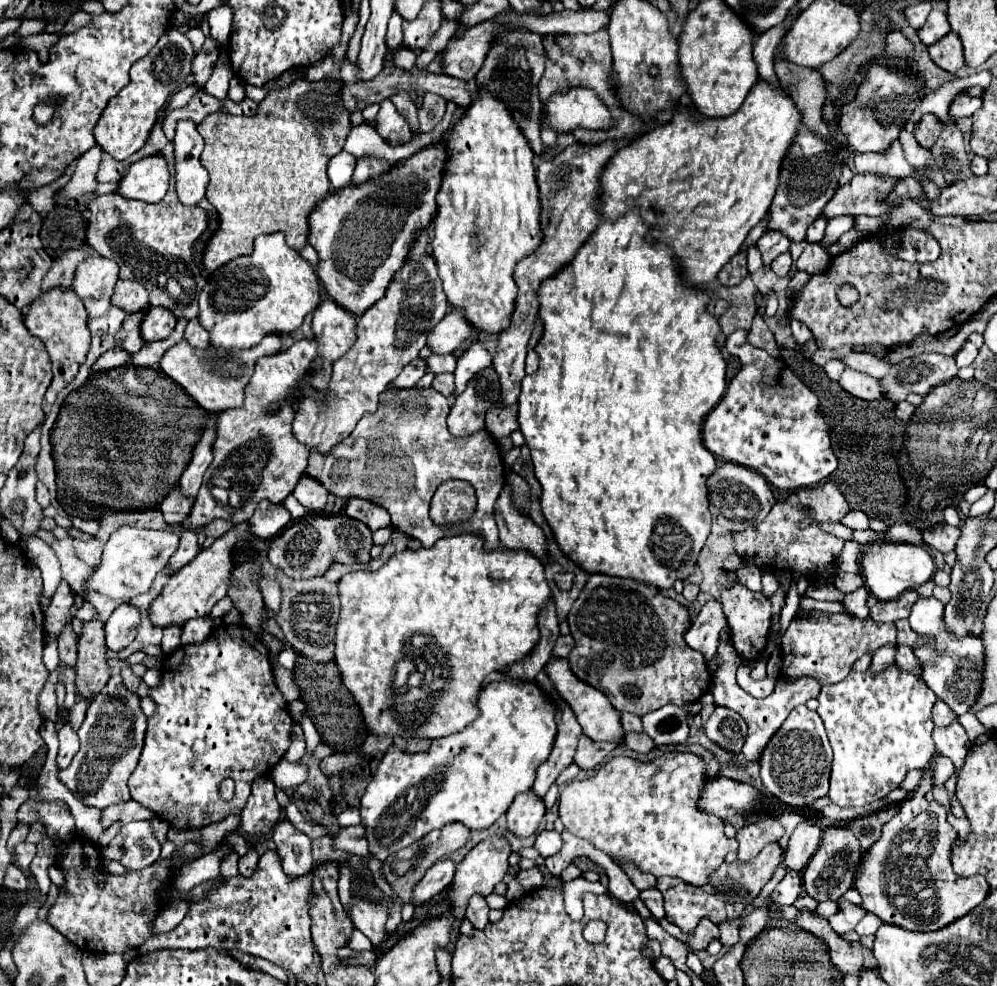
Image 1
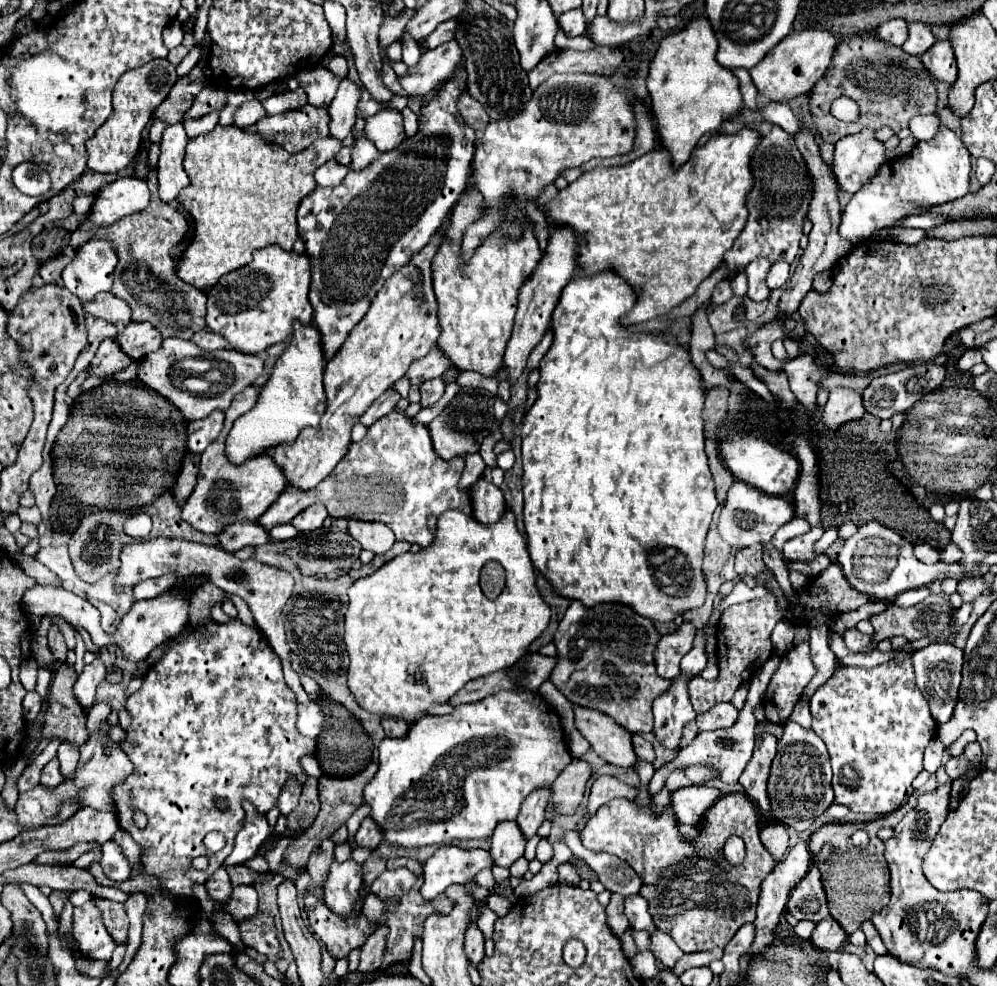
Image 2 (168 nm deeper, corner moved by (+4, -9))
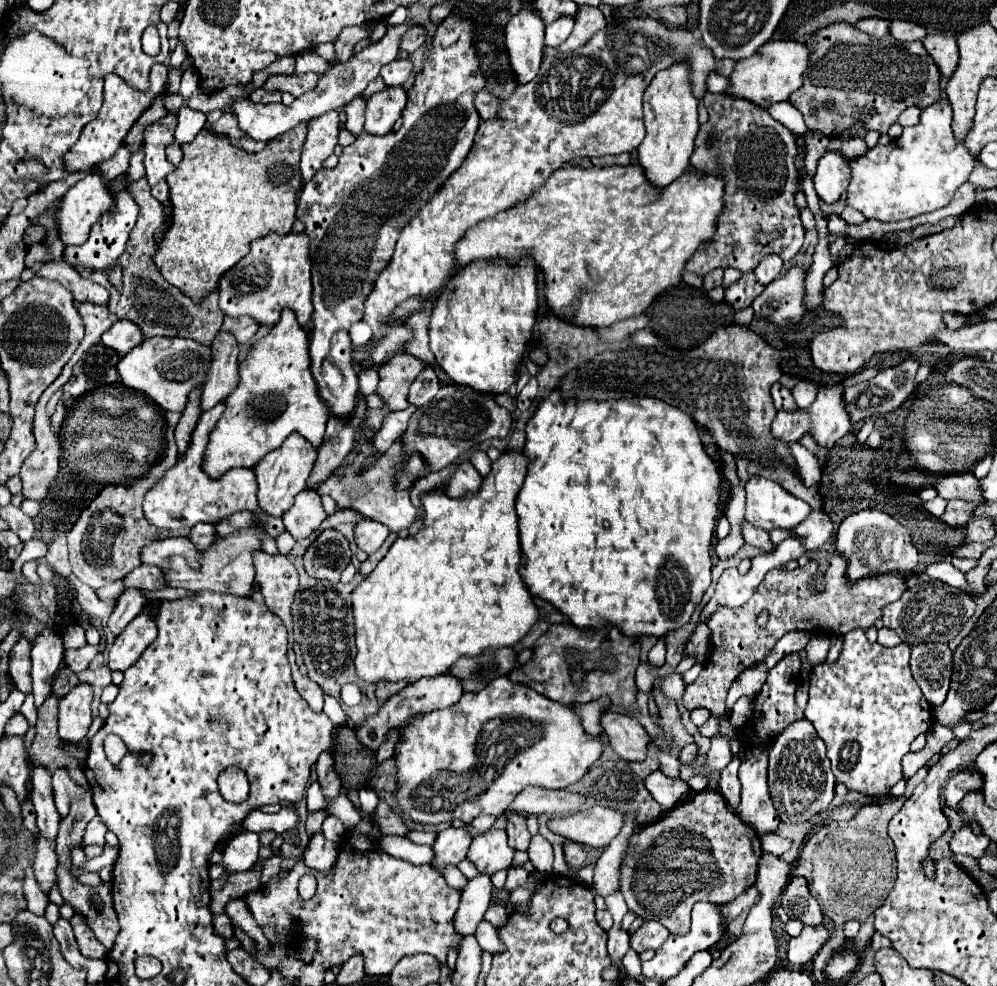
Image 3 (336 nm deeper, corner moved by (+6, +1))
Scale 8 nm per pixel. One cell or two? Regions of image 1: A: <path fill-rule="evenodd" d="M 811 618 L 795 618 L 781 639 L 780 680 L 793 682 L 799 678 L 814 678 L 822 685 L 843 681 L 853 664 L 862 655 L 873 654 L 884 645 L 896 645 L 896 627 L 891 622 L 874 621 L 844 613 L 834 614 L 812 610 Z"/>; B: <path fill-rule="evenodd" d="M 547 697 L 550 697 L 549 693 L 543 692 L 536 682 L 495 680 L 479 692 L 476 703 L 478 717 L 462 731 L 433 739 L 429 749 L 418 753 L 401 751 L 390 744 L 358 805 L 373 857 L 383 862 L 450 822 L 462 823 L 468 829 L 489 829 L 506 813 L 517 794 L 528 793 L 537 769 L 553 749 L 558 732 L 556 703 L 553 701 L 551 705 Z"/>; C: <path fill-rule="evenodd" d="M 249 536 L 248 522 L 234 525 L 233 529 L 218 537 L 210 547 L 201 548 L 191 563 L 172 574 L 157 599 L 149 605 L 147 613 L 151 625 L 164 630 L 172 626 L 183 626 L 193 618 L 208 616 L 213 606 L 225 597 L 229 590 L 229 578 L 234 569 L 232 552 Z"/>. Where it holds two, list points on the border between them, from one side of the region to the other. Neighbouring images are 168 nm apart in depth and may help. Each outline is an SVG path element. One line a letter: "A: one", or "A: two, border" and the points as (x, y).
A: one
B: one
C: one

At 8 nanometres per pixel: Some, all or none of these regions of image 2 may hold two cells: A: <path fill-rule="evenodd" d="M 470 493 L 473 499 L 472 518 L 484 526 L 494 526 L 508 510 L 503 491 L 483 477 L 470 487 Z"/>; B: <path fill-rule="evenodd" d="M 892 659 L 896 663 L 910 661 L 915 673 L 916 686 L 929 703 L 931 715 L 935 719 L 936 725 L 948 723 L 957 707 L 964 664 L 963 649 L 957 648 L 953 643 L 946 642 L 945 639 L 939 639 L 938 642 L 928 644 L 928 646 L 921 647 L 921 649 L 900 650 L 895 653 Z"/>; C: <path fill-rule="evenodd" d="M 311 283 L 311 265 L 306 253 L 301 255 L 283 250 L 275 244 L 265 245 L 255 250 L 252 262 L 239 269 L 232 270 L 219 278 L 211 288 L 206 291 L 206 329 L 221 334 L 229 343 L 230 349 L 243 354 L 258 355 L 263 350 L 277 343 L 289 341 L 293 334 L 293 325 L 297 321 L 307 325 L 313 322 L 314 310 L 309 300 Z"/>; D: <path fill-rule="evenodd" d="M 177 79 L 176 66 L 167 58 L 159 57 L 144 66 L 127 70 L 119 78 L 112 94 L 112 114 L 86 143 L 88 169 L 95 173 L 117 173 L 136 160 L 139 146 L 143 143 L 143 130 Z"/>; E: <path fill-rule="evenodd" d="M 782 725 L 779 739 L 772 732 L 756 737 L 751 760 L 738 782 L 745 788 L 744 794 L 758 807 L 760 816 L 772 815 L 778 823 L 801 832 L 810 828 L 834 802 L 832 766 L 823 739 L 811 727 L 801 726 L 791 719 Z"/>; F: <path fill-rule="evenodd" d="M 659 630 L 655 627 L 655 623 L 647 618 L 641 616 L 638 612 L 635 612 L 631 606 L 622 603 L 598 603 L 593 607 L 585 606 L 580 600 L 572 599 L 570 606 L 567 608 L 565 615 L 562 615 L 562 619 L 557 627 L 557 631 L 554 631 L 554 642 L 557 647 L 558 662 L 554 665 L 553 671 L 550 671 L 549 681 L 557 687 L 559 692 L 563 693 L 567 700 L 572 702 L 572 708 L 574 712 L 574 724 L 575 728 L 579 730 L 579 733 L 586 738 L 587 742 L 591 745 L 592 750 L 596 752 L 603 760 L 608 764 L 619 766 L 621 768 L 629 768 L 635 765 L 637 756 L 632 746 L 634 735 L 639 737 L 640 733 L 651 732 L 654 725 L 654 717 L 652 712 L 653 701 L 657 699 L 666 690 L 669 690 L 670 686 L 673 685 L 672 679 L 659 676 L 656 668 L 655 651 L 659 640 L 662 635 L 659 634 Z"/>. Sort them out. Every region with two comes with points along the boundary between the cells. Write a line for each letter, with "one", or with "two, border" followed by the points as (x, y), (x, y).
A: one
B: one
C: one
D: one
E: two, border (778, 739), (775, 748), (776, 752), (769, 766), (766, 782), (770, 815)
F: two, border (572, 705), (577, 704), (587, 708), (598, 709), (609, 715), (633, 735)

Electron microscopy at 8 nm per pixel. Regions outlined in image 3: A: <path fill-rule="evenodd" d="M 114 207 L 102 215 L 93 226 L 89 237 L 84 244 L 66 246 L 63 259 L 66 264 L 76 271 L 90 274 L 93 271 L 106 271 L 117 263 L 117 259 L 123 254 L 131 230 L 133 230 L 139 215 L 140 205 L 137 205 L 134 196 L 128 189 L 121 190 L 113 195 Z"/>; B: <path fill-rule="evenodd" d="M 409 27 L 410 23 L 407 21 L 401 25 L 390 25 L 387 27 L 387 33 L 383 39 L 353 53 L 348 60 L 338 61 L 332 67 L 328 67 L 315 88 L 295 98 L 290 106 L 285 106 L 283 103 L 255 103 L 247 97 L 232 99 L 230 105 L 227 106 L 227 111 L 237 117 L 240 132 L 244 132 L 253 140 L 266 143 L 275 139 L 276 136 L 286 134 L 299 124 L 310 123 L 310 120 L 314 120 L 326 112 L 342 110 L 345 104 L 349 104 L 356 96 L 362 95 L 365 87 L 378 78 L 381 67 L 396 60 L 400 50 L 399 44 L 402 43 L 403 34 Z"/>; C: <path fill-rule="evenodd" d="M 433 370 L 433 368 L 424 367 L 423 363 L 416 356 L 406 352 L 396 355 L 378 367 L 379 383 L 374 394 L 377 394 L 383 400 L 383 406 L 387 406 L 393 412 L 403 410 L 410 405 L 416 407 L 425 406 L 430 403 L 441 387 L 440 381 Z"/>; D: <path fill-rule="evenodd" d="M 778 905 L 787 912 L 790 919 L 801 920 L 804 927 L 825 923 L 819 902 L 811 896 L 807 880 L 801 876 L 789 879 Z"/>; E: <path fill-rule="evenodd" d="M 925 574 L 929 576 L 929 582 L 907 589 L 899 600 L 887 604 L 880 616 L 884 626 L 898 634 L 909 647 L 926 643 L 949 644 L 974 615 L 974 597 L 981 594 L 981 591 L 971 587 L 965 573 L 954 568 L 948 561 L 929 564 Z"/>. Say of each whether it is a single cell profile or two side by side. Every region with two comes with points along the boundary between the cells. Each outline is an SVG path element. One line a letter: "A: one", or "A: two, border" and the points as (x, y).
A: one
B: one
C: two, border (423, 366), (408, 387), (406, 399), (410, 404)
D: one
E: two, border (930, 579), (941, 579), (962, 589), (973, 597)

